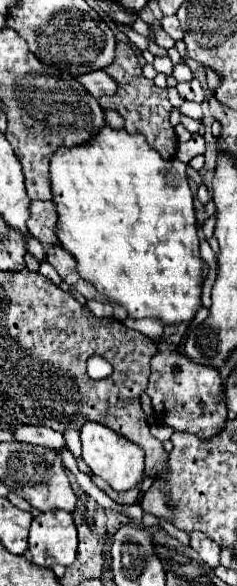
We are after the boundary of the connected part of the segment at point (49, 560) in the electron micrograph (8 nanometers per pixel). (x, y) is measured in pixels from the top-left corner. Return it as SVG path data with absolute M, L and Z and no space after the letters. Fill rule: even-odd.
M52 509L44 511L38 517L34 517L32 527L30 527L30 547L28 555L32 563L40 567L52 567L56 563L60 565L70 565L76 559L76 525L72 521L72 515L62 511L62 509Z

